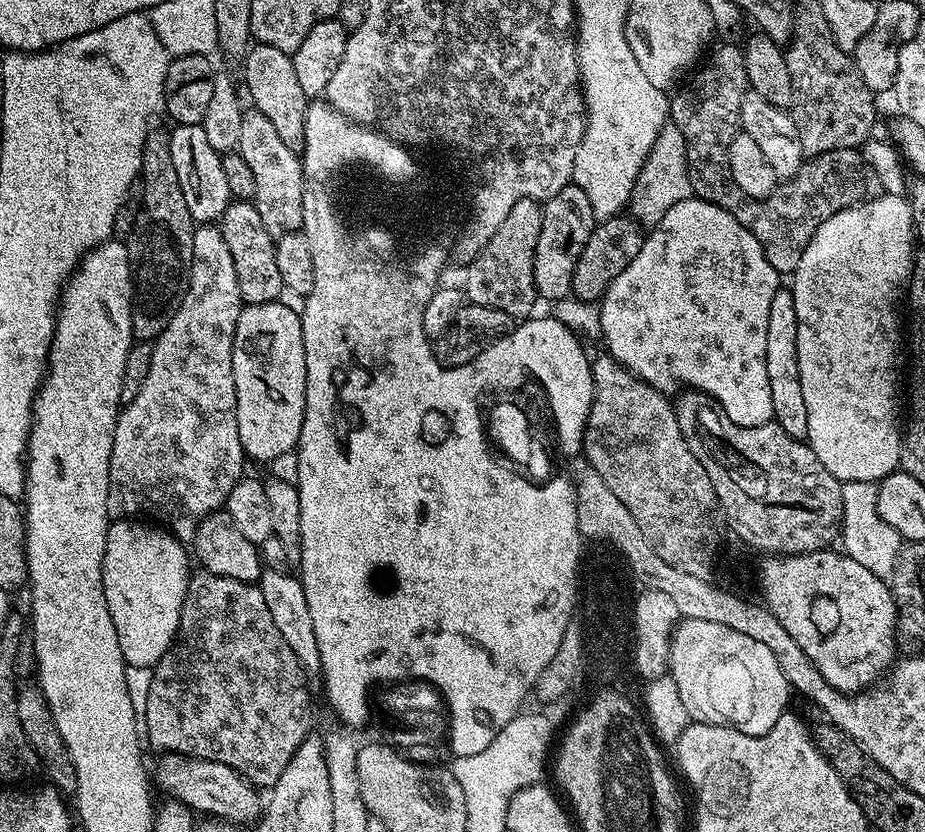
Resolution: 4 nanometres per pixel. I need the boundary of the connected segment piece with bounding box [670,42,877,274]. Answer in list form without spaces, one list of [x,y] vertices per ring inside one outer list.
[[[732,42],[719,45],[720,48],[705,59],[706,64],[688,81],[685,81],[678,94],[670,100],[670,116],[680,133],[684,136],[684,144],[688,148],[688,177],[692,183],[692,191],[697,197],[722,210],[726,210],[746,226],[758,238],[770,266],[781,274],[795,272],[802,254],[812,241],[813,234],[820,227],[820,223],[828,216],[833,216],[844,208],[851,208],[877,183],[876,170],[864,160],[864,153],[860,150],[845,150],[843,152],[827,152],[821,156],[811,157],[798,170],[794,177],[777,183],[776,189],[765,198],[750,198],[735,182],[728,166],[728,154],[731,142],[742,131],[741,108],[742,102],[749,93],[750,85],[745,68],[743,49]]]

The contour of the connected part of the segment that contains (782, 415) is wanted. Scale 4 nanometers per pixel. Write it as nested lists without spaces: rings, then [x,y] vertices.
[[[777,290],[774,302],[770,302],[770,318],[766,330],[767,374],[770,378],[772,414],[786,434],[795,440],[804,440],[808,434],[806,426],[806,398],[802,396],[802,378],[798,368],[798,314],[794,308],[791,291]]]

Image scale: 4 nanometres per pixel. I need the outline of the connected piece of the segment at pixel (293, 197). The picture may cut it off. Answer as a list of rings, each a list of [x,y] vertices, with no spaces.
[[[249,107],[242,111],[242,135],[238,137],[238,151],[242,158],[246,158],[246,166],[250,166],[250,171],[254,174],[254,203],[269,232],[281,234],[301,231],[304,226],[306,181],[304,165],[297,149],[282,142],[282,137],[274,131],[266,114]]]

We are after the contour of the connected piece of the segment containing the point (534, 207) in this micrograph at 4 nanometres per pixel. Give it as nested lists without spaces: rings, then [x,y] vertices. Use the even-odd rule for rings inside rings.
[[[522,198],[510,206],[510,214],[502,221],[502,226],[467,265],[462,291],[471,303],[478,306],[494,306],[494,310],[506,310],[513,318],[528,318],[537,311],[538,297],[534,282],[534,254],[538,246],[538,234],[542,234],[541,201]]]

